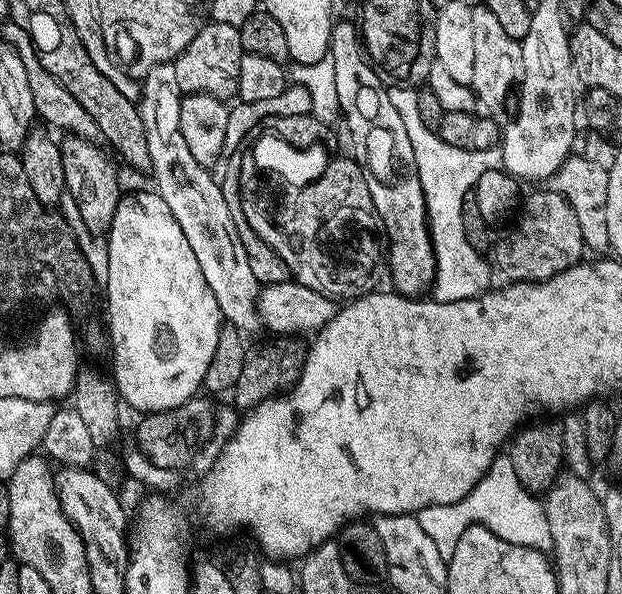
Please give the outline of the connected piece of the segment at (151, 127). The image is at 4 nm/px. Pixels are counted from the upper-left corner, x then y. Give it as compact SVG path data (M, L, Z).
M152 63L146 70L148 72L145 78L142 77L141 97L137 103L147 140L150 171L157 184L156 193L178 221L199 263L199 270L215 295L222 319L241 333L248 334L261 326L256 306L261 284L256 280L253 263L231 220L218 179L209 174L208 167L201 166L194 159L183 137L179 124L183 95L176 81L173 63Z

